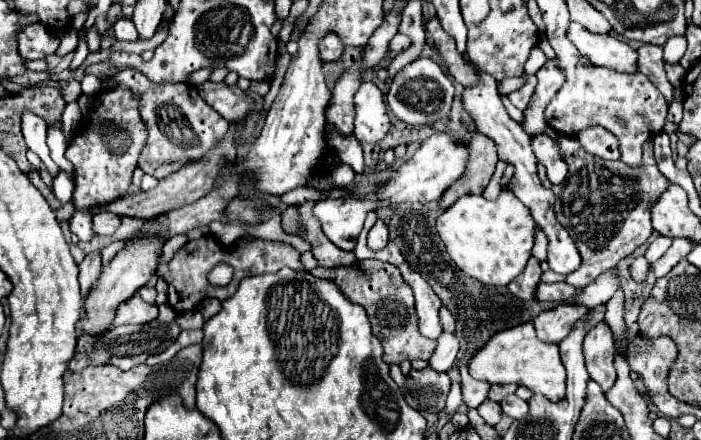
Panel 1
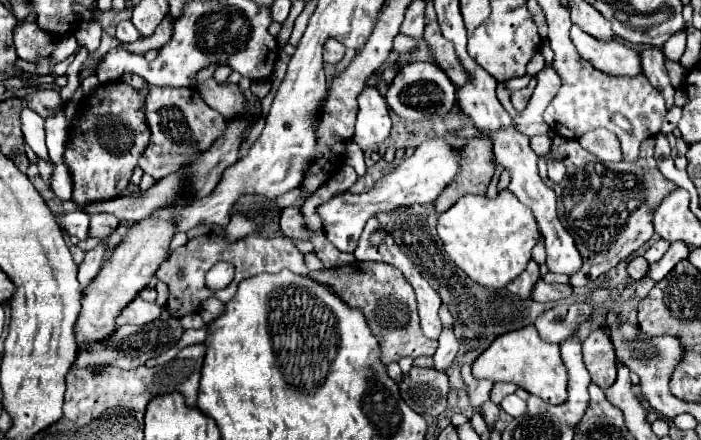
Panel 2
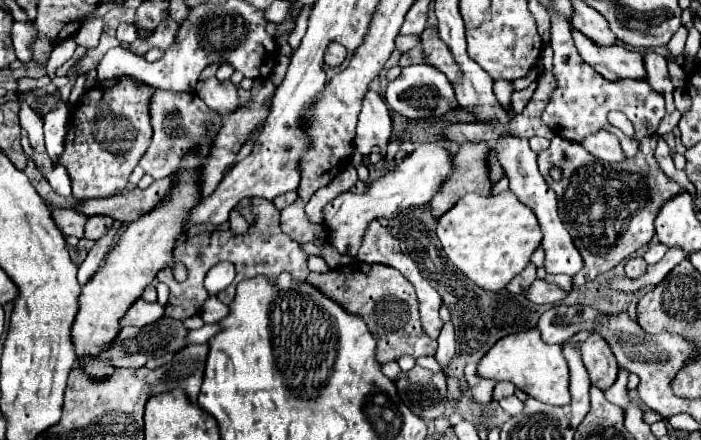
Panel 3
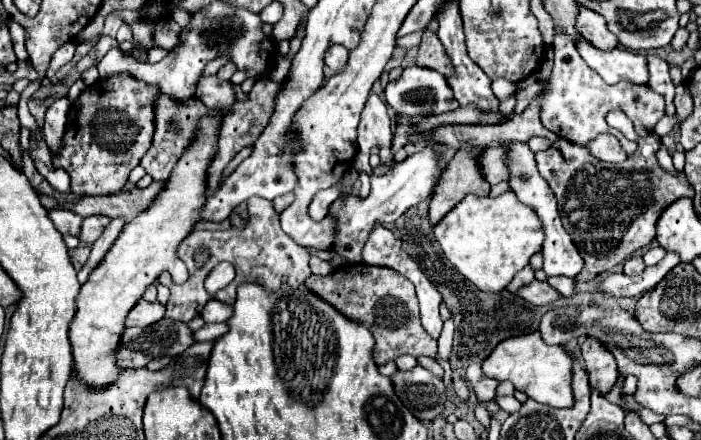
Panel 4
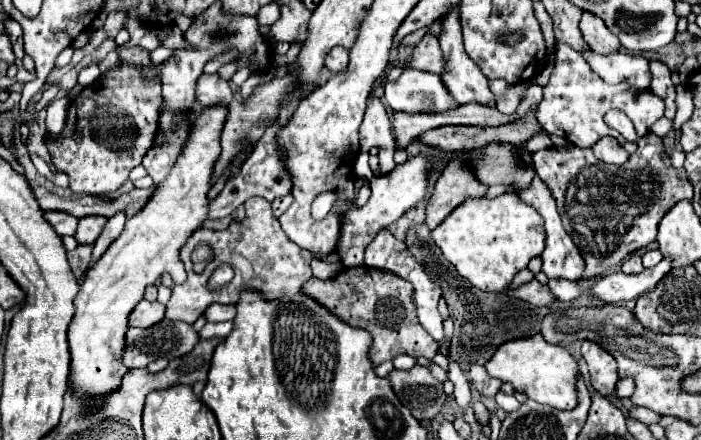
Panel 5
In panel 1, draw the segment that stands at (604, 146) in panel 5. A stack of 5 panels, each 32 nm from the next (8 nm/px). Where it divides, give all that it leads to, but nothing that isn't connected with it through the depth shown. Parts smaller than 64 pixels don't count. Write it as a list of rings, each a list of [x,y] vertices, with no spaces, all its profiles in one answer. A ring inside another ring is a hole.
[[[600,126],[586,128],[584,132],[580,132],[578,142],[582,144],[582,148],[586,152],[590,152],[594,156],[600,156],[600,158],[606,158],[606,160],[618,160],[620,158],[618,140],[606,128],[600,128]]]

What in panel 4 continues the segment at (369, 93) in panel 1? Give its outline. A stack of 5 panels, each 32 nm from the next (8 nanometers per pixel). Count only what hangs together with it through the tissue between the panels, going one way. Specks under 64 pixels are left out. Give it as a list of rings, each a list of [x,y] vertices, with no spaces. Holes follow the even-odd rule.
[[[370,92],[364,104],[364,112],[360,116],[357,128],[357,149],[359,153],[369,153],[371,147],[380,148],[380,160],[384,164],[392,162],[390,142],[392,142],[392,120],[388,116],[388,106],[384,100]]]

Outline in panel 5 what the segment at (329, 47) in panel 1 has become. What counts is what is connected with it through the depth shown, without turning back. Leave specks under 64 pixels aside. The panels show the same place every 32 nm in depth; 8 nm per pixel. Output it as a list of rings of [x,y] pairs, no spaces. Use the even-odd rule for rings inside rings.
[[[334,46],[332,52],[328,52],[326,56],[326,68],[332,72],[342,72],[348,66],[348,50]]]

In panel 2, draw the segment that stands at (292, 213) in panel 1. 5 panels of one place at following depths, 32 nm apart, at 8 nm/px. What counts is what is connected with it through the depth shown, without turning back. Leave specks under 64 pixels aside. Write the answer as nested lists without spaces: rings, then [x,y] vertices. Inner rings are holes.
[[[290,206],[282,210],[282,218],[280,218],[280,228],[286,236],[292,238],[300,238],[300,240],[308,240],[308,230],[304,224],[304,218],[300,214],[300,206]]]

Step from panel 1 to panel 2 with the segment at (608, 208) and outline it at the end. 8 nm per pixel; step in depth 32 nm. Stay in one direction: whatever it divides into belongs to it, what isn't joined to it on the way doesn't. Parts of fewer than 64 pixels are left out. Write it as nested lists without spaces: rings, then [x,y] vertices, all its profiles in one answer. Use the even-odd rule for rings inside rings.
[[[562,136],[554,138],[554,156],[566,164],[566,178],[560,184],[550,184],[547,176],[547,165],[544,158],[538,160],[538,170],[541,178],[547,186],[550,186],[556,194],[558,194],[558,218],[560,222],[564,222],[566,230],[572,234],[578,252],[582,254],[582,268],[572,274],[569,283],[572,287],[578,288],[586,286],[586,284],[596,280],[600,274],[606,274],[608,270],[616,268],[616,264],[624,258],[628,258],[632,252],[636,252],[642,244],[646,244],[654,230],[652,230],[652,212],[654,208],[662,202],[662,198],[676,186],[670,180],[666,180],[662,176],[662,172],[656,166],[654,160],[654,138],[644,140],[642,148],[640,148],[640,160],[636,164],[628,164],[628,162],[602,162],[596,160],[596,156],[592,156],[590,152],[586,152],[578,140],[568,140]]]

